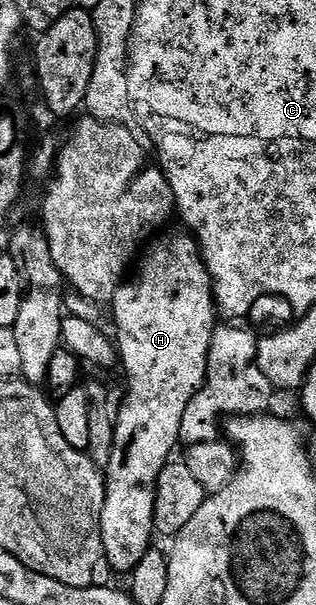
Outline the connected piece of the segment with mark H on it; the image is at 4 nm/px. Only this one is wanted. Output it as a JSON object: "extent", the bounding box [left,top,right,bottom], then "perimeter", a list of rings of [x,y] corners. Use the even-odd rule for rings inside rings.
{"extent":[101,230,219,574],"perimeter":[[[165,230],[156,238],[148,241],[147,247],[140,253],[139,263],[129,279],[126,279],[118,288],[117,293],[113,295],[111,309],[113,308],[113,320],[117,323],[118,336],[115,336],[115,347],[119,353],[120,367],[125,367],[125,380],[129,383],[129,389],[125,392],[125,401],[121,404],[121,409],[116,409],[115,423],[113,426],[113,437],[115,446],[111,450],[111,462],[107,471],[104,473],[105,478],[105,505],[101,511],[101,547],[103,549],[104,559],[109,560],[109,564],[117,572],[129,574],[134,568],[139,566],[140,559],[151,549],[149,539],[155,536],[153,527],[153,507],[155,506],[155,490],[157,489],[157,479],[159,474],[170,463],[173,447],[178,447],[181,438],[181,427],[183,426],[183,414],[187,414],[187,406],[191,398],[205,384],[205,375],[209,369],[209,351],[211,350],[211,338],[213,331],[219,326],[219,313],[217,302],[213,298],[213,278],[210,276],[205,260],[201,257],[201,250],[197,247],[197,239],[188,231],[169,232]]]}

